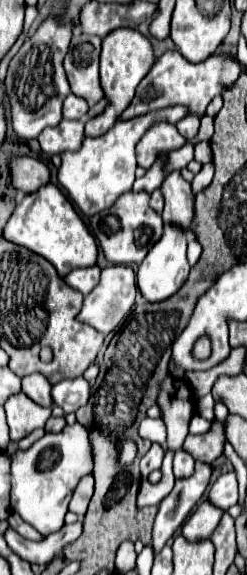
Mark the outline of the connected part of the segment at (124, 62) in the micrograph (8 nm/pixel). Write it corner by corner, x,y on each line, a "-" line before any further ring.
115,29
113,33
109,33
109,37
103,39
101,89
105,93
107,107
103,109
103,113
99,113
99,115
91,117
89,121
85,121
85,135
89,135
89,137
105,135
117,123
119,115
131,103
139,81
147,75
153,61
155,61
155,57
153,57
153,49
151,49
149,39
145,35
141,35
137,29

